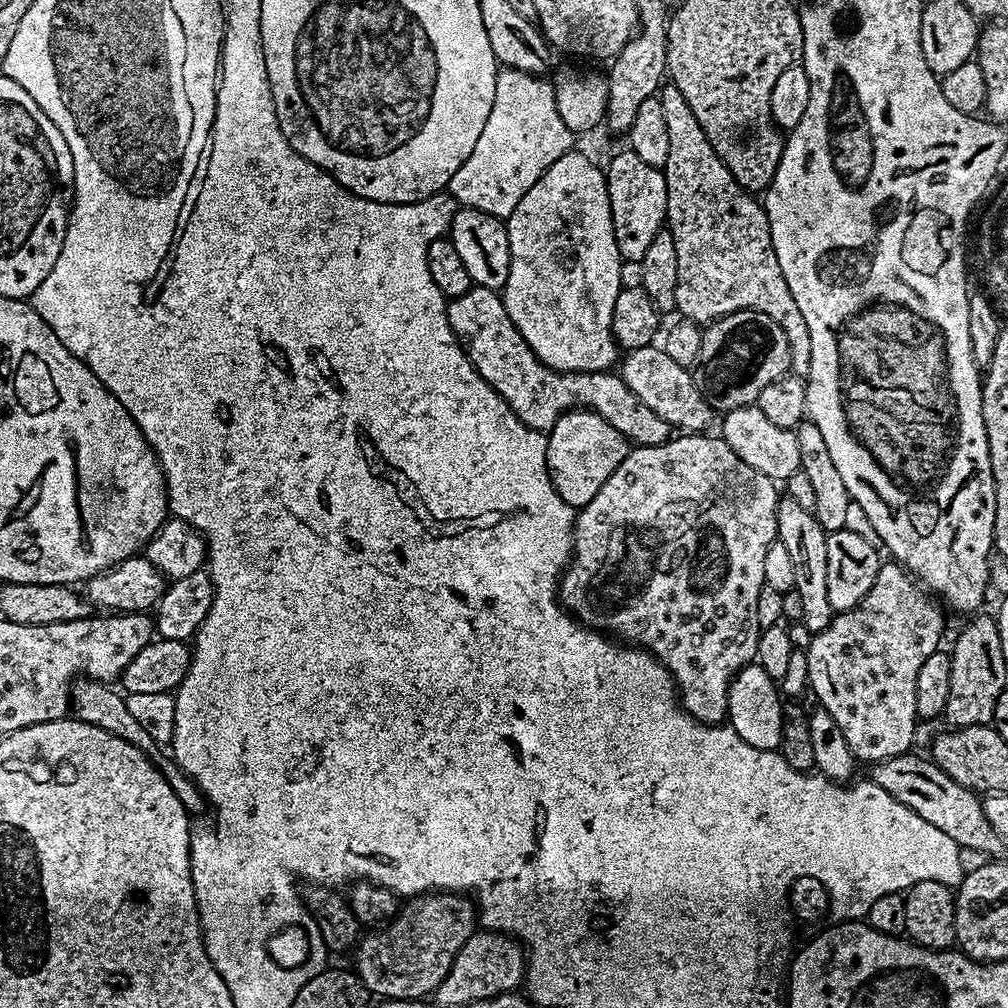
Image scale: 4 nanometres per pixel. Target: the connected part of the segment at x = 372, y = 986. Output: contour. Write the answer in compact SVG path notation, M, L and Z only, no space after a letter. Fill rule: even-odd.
M433 890L413 896L399 909L381 932L359 941L354 971L369 993L393 1000L418 1000L435 993L454 966L456 955L478 928L478 912L460 894ZM365 938L365 940L364 940ZM364 940L364 941L363 941Z

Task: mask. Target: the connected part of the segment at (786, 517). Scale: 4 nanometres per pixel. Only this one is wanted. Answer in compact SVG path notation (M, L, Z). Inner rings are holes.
M784 498L776 505L776 535L786 546L786 551L790 553L790 558L794 562L794 582L795 591L798 598L802 598L802 624L809 628L809 633L815 634L821 632L825 626L831 622L834 615L830 606L830 598L826 594L826 542L827 535L823 526L816 521L815 515L811 511L803 509L798 502Z

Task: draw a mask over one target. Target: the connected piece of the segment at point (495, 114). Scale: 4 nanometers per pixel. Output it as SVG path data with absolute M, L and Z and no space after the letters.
M501 67L496 73L490 118L470 150L470 158L450 178L447 191L457 205L507 218L538 178L558 158L573 151L574 134L558 114L556 89L539 75Z

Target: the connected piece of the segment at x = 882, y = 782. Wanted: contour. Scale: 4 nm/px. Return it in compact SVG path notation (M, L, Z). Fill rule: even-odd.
M906 751L901 756L891 756L885 760L875 761L871 765L872 783L882 786L890 798L902 802L918 818L926 818L930 826L938 826L942 834L950 834L954 842L959 844L961 849L972 852L981 852L984 858L1000 858L1006 849L1006 844L995 832L994 826L987 820L984 813L984 806L977 793L971 788L963 788L950 774L946 774L927 755L912 756L911 751Z

